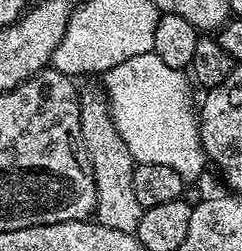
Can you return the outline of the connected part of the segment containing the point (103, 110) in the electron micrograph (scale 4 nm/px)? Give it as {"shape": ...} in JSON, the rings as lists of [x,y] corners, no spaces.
{"shape":[[[103,86],[79,88],[80,120],[84,134],[84,148],[88,151],[88,160],[92,162],[92,176],[96,182],[95,222],[118,229],[118,233],[127,235],[135,232],[142,214],[138,205],[138,197],[134,197],[134,185],[129,172],[120,171],[120,163],[131,164],[132,152],[126,149],[126,141],[122,141],[122,133],[114,125],[112,113],[108,106],[108,96]]]}

